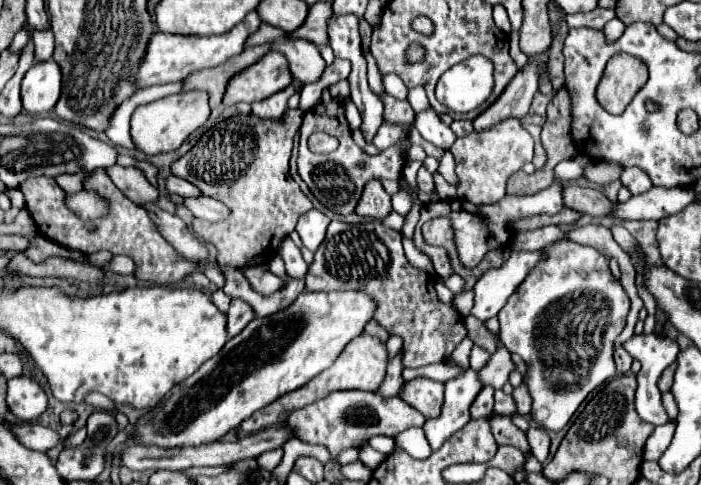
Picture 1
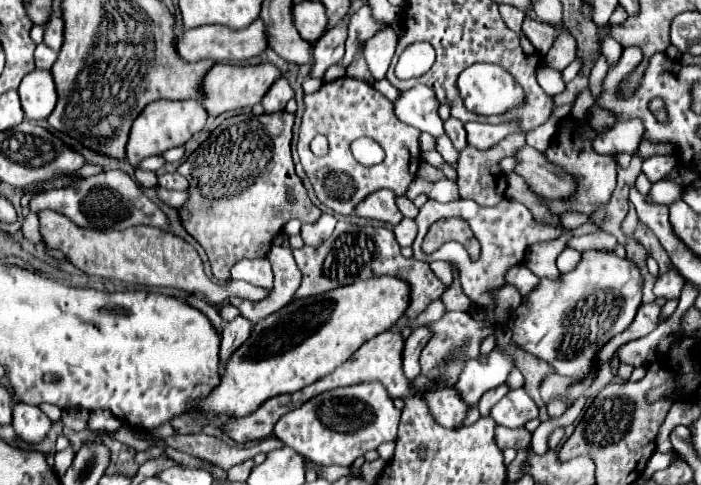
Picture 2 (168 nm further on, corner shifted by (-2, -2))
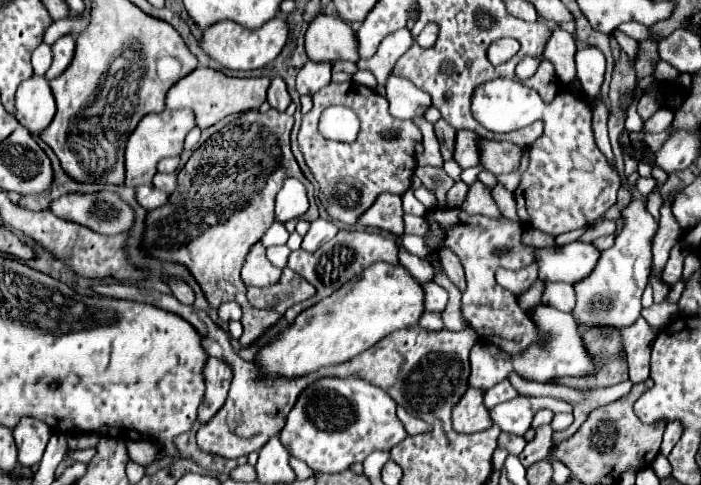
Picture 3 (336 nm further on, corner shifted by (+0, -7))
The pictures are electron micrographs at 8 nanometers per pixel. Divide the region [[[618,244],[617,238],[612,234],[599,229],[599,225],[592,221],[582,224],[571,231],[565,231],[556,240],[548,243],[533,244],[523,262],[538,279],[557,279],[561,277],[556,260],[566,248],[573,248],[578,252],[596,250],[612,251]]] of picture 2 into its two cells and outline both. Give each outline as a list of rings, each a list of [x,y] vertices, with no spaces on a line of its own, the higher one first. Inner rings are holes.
[[[590,219],[574,230],[565,231],[556,238],[556,240],[552,240],[548,243],[533,244],[523,264],[526,265],[538,279],[557,279],[561,277],[561,273],[558,271],[556,260],[559,254],[566,249],[568,240],[572,239],[574,236],[582,236],[596,232],[598,229],[599,225]]]
[[[598,229],[596,232],[591,232],[590,234],[574,236],[568,240],[566,248],[573,248],[580,253],[588,250],[604,252],[614,250],[617,244],[618,242],[615,236]]]

